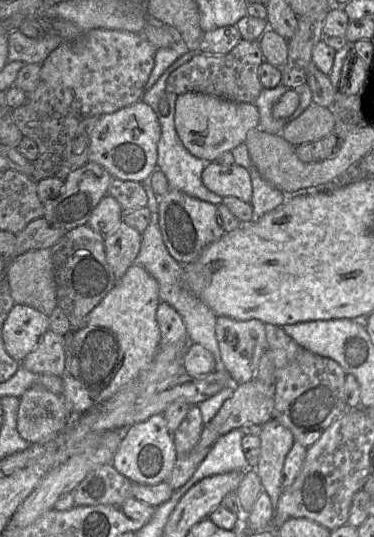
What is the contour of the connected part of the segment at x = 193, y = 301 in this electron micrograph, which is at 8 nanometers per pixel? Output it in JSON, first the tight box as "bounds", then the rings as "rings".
{"bounds":[135,211,226,372],"rings":[[[150,211],[150,214],[150,222],[142,234],[141,247],[139,254],[135,259],[135,264],[145,268],[146,271],[158,282],[160,301],[171,305],[181,316],[185,324],[190,343],[200,344],[210,351],[215,359],[215,372],[224,371],[226,369],[222,363],[215,336],[217,316],[206,304],[190,293],[182,285],[182,274],[184,272],[183,265],[178,263],[167,250],[162,238],[159,220],[157,220],[155,211]]]}

